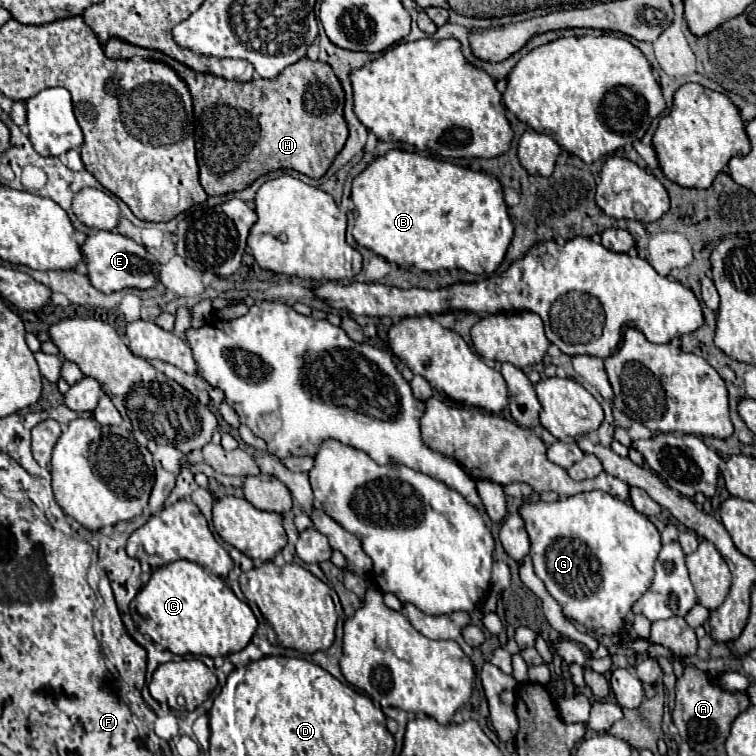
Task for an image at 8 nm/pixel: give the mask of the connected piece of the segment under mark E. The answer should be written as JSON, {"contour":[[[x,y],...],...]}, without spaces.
{"contour":[[[92,232],[82,244],[82,252],[88,264],[88,278],[94,288],[100,288],[100,292],[118,292],[124,288],[148,290],[160,282],[160,262],[142,244],[120,232]]]}

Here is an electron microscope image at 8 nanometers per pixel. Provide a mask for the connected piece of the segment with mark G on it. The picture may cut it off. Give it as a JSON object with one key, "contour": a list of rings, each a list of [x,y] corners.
{"contour":[[[602,490],[580,492],[550,504],[540,500],[530,502],[520,508],[520,516],[524,518],[530,536],[534,572],[562,606],[566,618],[572,618],[606,636],[618,634],[628,620],[632,604],[648,590],[648,584],[652,582],[654,560],[660,552],[660,532],[656,526],[646,516],[638,514],[632,504],[626,504]]]}

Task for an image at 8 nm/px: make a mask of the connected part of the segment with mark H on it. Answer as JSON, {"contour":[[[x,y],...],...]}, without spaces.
{"contour":[[[302,58],[296,64],[290,64],[276,80],[254,78],[250,82],[226,80],[210,72],[196,72],[194,68],[176,60],[170,60],[170,64],[174,68],[180,68],[180,76],[184,76],[192,88],[200,184],[208,196],[244,190],[262,174],[278,168],[292,168],[310,178],[320,178],[326,174],[334,156],[348,140],[348,124],[344,118],[344,90],[338,76],[326,62],[312,62],[310,58]]]}

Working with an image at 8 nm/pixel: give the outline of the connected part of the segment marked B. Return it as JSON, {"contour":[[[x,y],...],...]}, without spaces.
{"contour":[[[400,148],[374,158],[364,168],[364,172],[354,178],[352,200],[356,206],[356,222],[352,232],[356,242],[370,248],[384,260],[398,264],[400,268],[412,266],[424,272],[462,268],[470,274],[492,274],[500,266],[514,234],[514,224],[508,216],[508,206],[502,194],[502,184],[494,176]]]}

